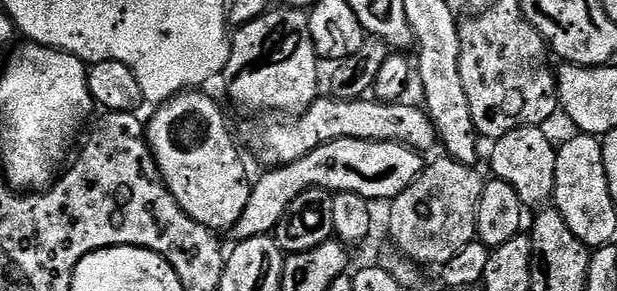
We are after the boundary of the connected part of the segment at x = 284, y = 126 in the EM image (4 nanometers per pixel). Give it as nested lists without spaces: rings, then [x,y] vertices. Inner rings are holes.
[[[319,97],[314,100],[312,106],[297,115],[283,115],[281,113],[261,114],[255,123],[250,123],[246,127],[246,147],[245,150],[255,155],[263,164],[263,168],[283,167],[292,161],[300,161],[308,153],[320,149],[320,145],[328,145],[337,139],[355,139],[356,141],[392,141],[393,143],[403,143],[404,146],[412,148],[419,153],[427,153],[433,147],[439,146],[440,140],[438,131],[434,128],[434,122],[421,106],[413,107],[407,101],[396,103],[380,103],[373,97],[363,97],[361,99],[336,99],[333,97]]]

